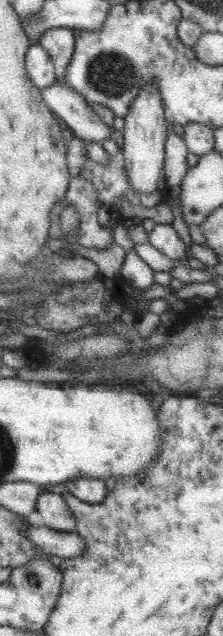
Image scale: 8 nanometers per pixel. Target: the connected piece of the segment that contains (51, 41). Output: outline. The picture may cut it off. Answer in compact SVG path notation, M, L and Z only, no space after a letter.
M53 28L47 30L38 43L49 53L57 74L56 80L64 80L67 67L74 55L75 38L73 30Z

